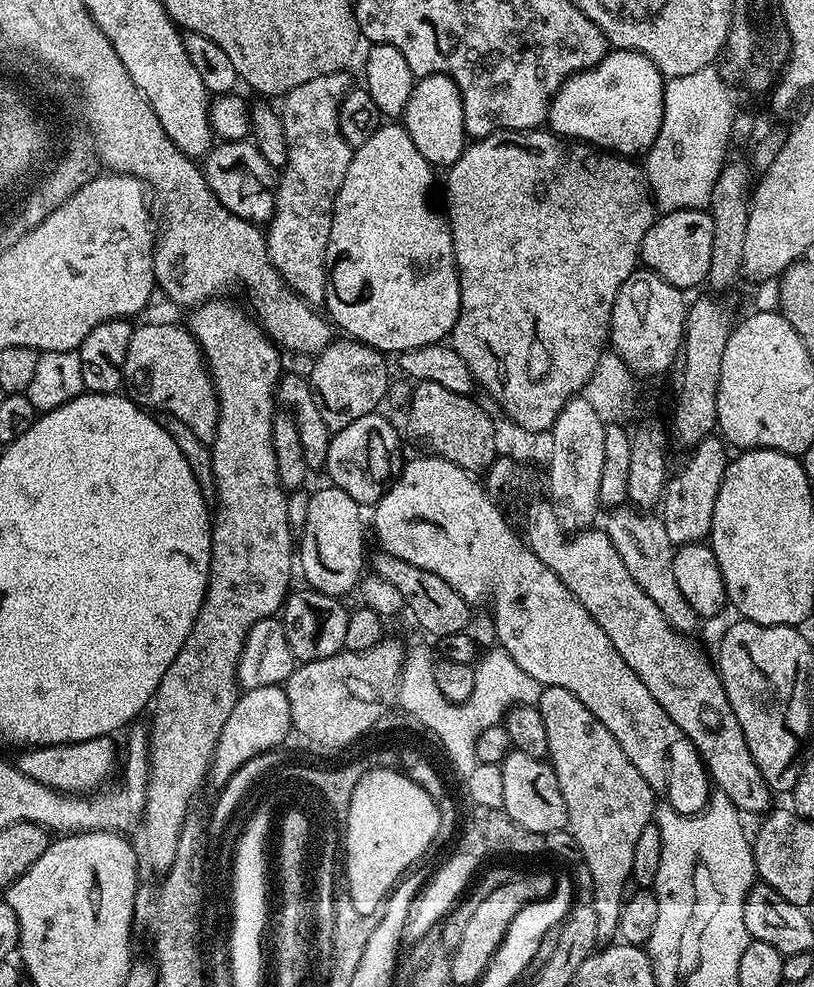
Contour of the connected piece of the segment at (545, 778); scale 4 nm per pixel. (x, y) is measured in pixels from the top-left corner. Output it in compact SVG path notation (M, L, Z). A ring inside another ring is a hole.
M515 750L508 753L500 765L503 779L503 810L510 819L526 830L553 832L568 823L568 807L562 798L558 778L547 759L532 758Z

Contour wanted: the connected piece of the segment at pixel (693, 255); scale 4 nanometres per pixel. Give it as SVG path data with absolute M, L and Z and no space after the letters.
M691 208L690 210L665 212L657 215L650 230L646 230L646 238L642 238L640 243L640 260L647 271L658 274L663 280L670 282L670 286L689 290L688 288L696 288L699 284L703 285L707 281L710 270L710 250L713 247L714 222L707 211Z

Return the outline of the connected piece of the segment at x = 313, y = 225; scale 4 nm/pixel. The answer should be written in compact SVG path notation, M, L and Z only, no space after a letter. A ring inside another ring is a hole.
M347 71L326 74L322 78L310 78L310 82L302 82L302 86L294 86L294 90L284 93L279 105L280 121L286 134L286 150L288 160L284 163L276 182L276 205L274 214L266 225L268 241L268 257L277 274L285 284L313 306L324 304L326 290L326 270L324 255L330 242L330 226L332 211L338 190L342 186L342 178L346 178L346 170L352 161L352 149L342 138L342 130L338 126L338 110L344 95L353 87L354 81L348 77Z

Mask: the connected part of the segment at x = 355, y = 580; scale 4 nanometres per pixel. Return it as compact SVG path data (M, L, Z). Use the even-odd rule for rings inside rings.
M331 486L314 491L308 498L306 510L306 526L298 532L298 572L304 575L303 583L327 596L337 598L347 597L347 592L357 587L362 579L362 573L366 568L366 556L364 560L364 516L362 506L346 494L346 490L338 490Z

